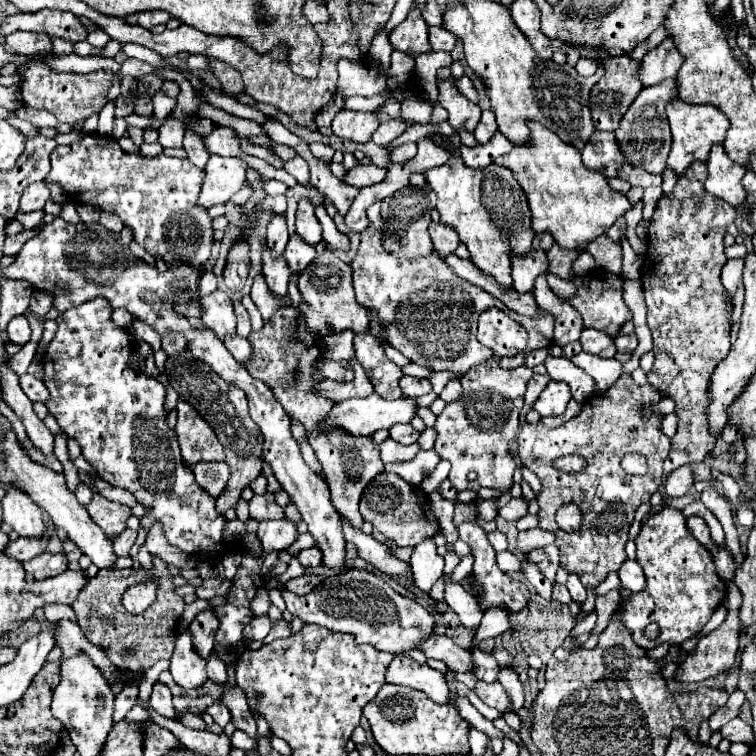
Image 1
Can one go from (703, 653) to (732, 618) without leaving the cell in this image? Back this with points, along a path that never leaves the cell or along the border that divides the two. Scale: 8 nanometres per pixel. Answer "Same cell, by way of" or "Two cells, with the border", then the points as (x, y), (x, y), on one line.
Same cell, by way of (707, 641)

